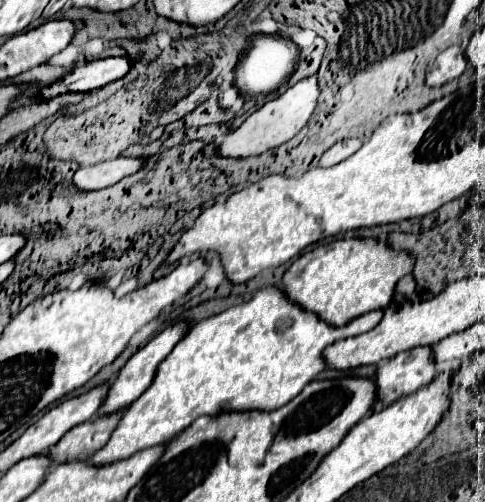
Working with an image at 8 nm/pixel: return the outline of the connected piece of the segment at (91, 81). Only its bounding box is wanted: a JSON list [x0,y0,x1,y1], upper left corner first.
[40,56,134,98]

